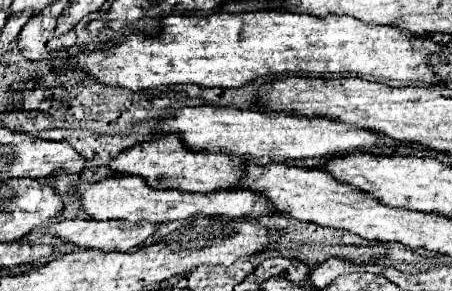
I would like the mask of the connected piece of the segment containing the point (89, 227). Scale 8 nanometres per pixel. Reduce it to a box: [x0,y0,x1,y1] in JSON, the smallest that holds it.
[46,219,158,251]

